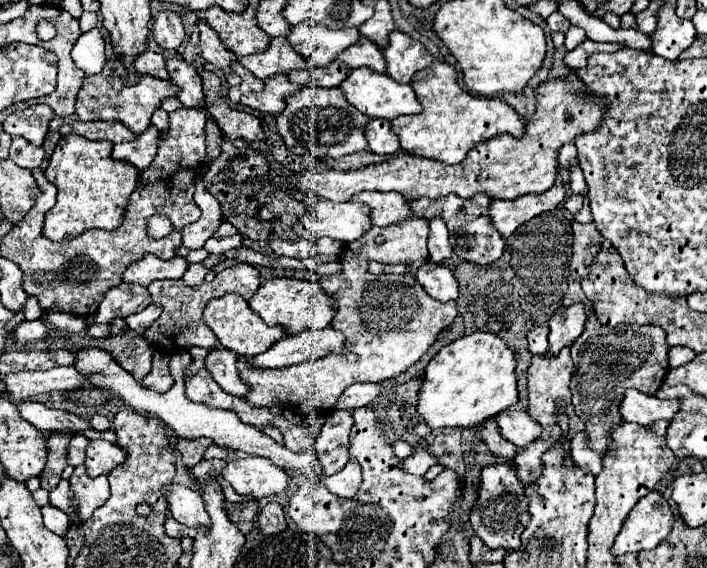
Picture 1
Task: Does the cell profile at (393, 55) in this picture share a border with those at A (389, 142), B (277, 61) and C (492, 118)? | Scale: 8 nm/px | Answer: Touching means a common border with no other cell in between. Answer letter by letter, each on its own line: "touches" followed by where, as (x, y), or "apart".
A: apart
B: apart
C: touches (419, 70)

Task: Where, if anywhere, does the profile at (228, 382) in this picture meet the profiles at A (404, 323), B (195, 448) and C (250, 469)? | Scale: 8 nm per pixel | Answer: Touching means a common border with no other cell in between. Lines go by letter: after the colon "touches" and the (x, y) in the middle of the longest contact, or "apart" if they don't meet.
A: touches (240, 377)
B: apart
C: apart

